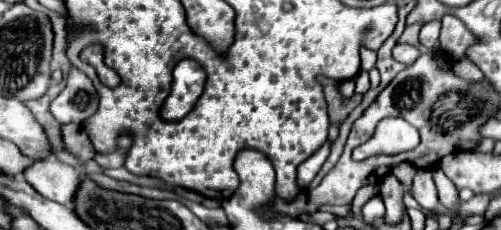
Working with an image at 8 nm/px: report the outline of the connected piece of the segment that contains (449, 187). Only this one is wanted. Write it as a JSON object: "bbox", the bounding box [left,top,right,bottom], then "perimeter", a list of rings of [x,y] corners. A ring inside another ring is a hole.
{"bbox":[432,168,460,208],"perimeter":[[[434,168],[432,170],[432,176],[434,176],[434,184],[438,188],[438,198],[440,198],[440,204],[444,208],[456,208],[460,204],[460,198],[458,198],[458,192],[454,188],[454,184],[446,178],[446,174],[440,170],[440,168]]]}

